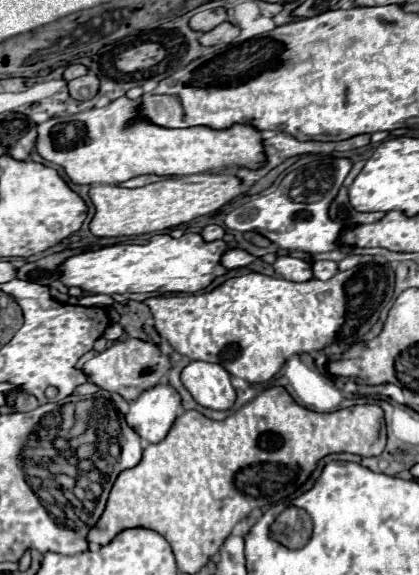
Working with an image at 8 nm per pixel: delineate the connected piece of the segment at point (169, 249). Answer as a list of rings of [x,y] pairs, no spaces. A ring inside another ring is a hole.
[[[189,232],[181,238],[155,234],[147,244],[113,244],[97,250],[84,250],[59,266],[59,280],[65,286],[79,286],[89,294],[127,294],[127,292],[183,292],[193,294],[207,288],[213,278],[225,274],[221,256],[229,248],[223,240],[205,242],[201,234]]]

